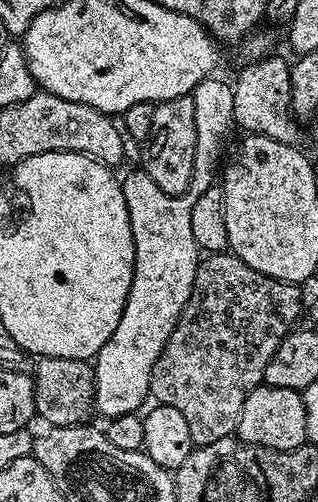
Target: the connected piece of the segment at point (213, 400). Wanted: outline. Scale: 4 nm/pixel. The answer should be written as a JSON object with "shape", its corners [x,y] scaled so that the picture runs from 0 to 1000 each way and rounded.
{"shape":[[[730,500],[654,506],[623,526],[601,596],[575,612],[538,675],[513,691],[487,731],[475,731],[469,791],[497,807],[550,811],[588,835],[610,888],[676,882],[742,865],[752,827],[777,787],[833,757],[840,723],[865,707],[877,683],[937,645],[947,584],[915,560],[852,556],[764,524]]]}

